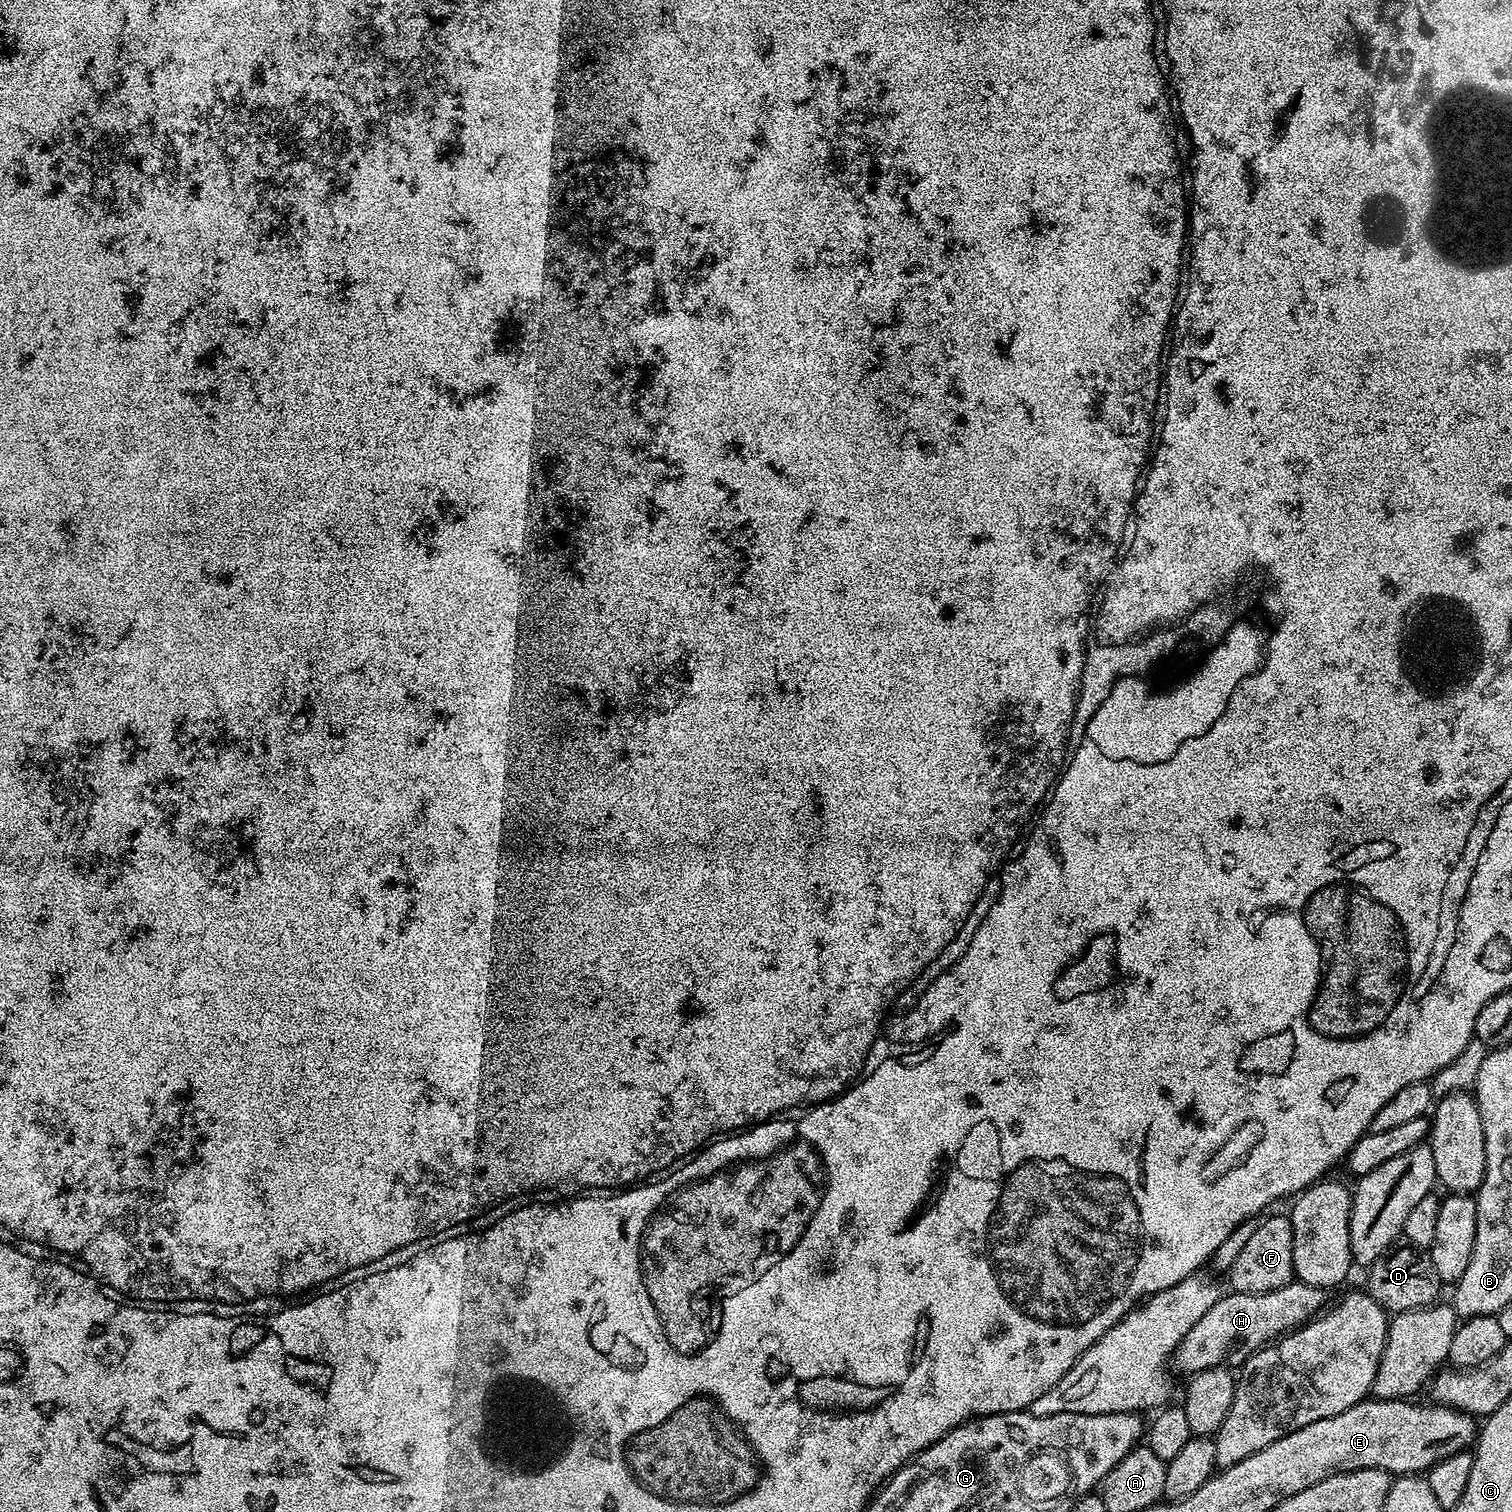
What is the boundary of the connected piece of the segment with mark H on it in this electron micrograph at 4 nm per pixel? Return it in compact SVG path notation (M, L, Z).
M1299 1282L1262 1294L1229 1291L1221 1295L1214 1306L1210 1306L1210 1310L1194 1322L1190 1334L1182 1338L1174 1353L1174 1368L1176 1364L1178 1371L1191 1374L1206 1368L1243 1365L1259 1348L1265 1348L1321 1315L1322 1309L1329 1303L1328 1296L1323 1288Z

